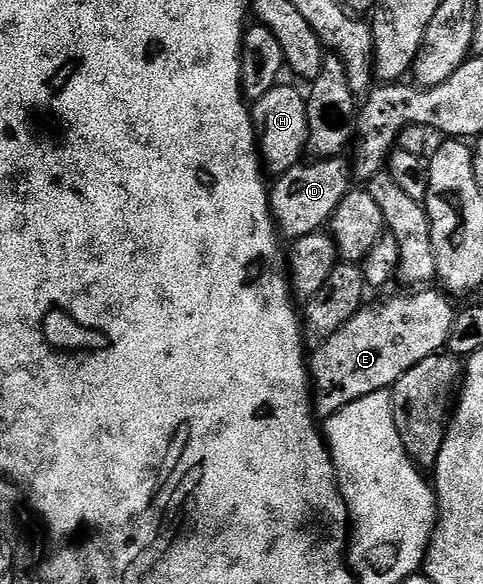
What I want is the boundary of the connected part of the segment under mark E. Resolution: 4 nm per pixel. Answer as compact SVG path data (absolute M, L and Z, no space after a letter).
M413 289L410 290L413 291L410 295L393 295L382 303L362 306L342 328L336 329L331 337L327 337L327 341L315 348L307 366L312 387L311 403L322 420L331 418L339 413L339 409L364 399L371 393L389 391L397 384L399 377L407 373L407 369L446 350L451 325L457 319L457 311L452 303L454 300L444 290L429 290L433 289Z

